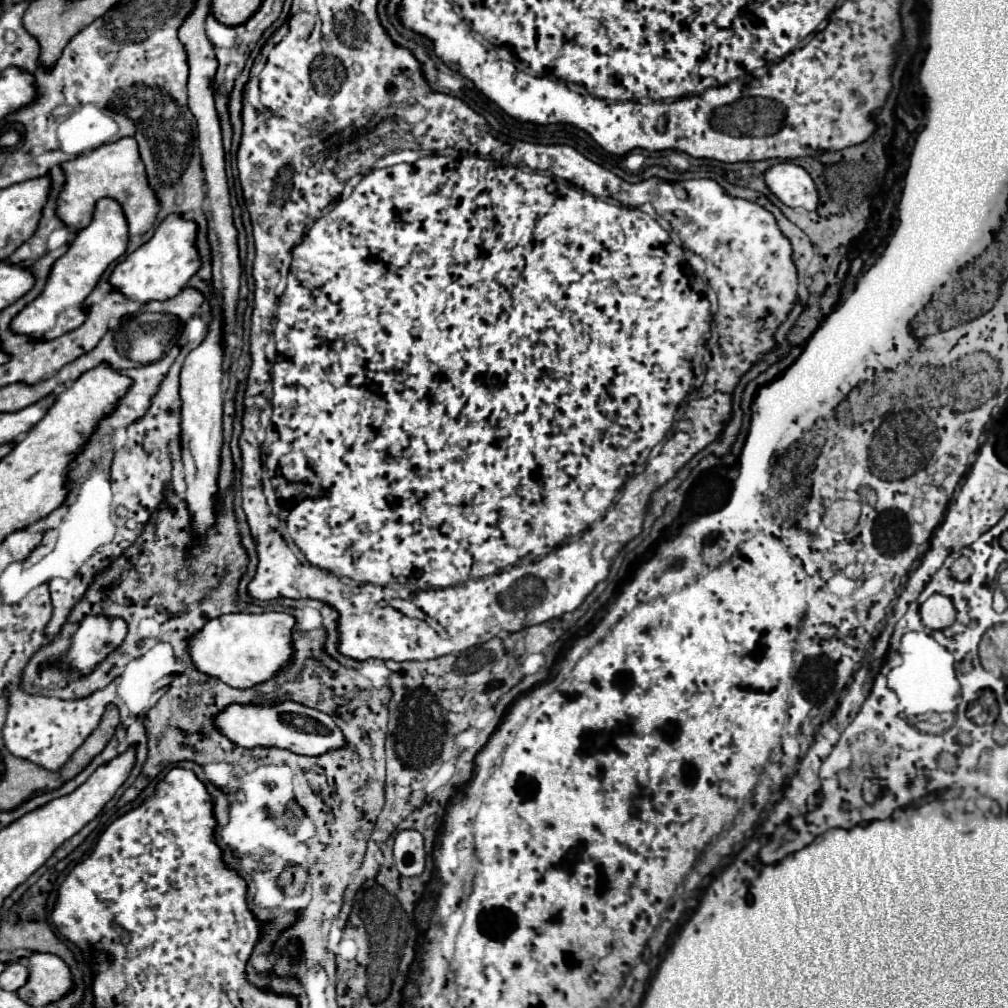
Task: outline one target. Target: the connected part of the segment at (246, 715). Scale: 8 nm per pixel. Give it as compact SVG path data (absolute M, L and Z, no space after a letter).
M293 700L279 704L229 704L213 716L213 726L225 738L243 748L277 746L303 756L321 756L323 752L341 748L345 744L343 732L331 720L331 716Z

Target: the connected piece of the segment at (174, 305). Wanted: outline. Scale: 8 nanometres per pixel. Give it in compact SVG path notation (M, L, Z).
M183 288L183 292L179 292L179 296L171 298L171 300L163 300L163 302L151 302L147 312L165 312L171 316L177 316L181 322L189 320L199 306L203 304L203 296L201 292L193 290L193 288Z

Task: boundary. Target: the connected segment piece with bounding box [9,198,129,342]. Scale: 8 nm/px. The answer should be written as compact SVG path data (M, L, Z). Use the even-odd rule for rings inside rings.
M111 198L99 200L95 204L89 226L77 232L69 250L51 266L43 292L11 320L11 332L23 334L31 340L47 342L79 328L85 320L85 312L81 310L83 300L91 294L91 290L99 282L101 274L111 266L111 262L117 262L125 254L127 240L127 220L119 204Z

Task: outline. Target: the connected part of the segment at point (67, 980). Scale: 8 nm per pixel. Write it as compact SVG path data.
M29 952L29 978L17 990L17 996L29 1006L45 1006L71 990L71 972L67 964L49 952Z

